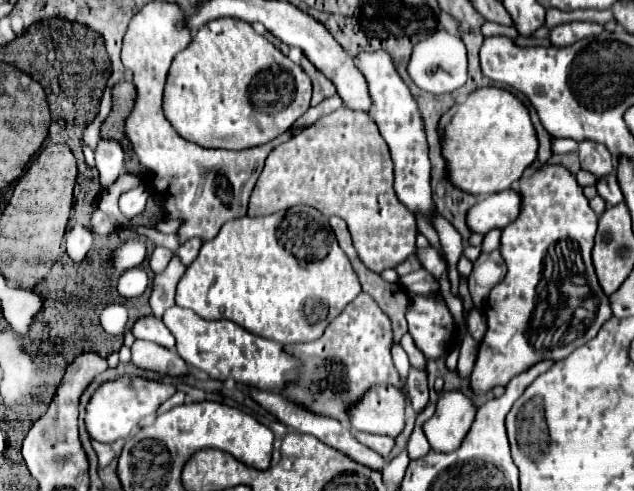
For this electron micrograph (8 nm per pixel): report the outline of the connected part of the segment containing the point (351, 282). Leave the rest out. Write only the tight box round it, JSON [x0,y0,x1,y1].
[175,205,359,345]

